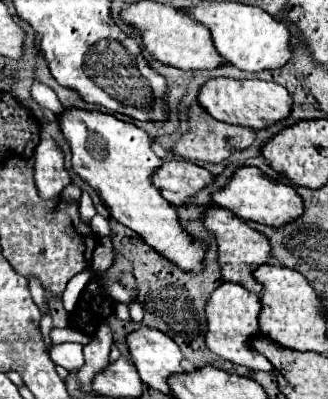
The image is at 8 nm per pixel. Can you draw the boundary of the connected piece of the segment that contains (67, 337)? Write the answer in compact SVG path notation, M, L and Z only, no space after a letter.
M52 328L49 337L53 345L65 342L76 342L86 345L90 341L89 336L72 328Z

